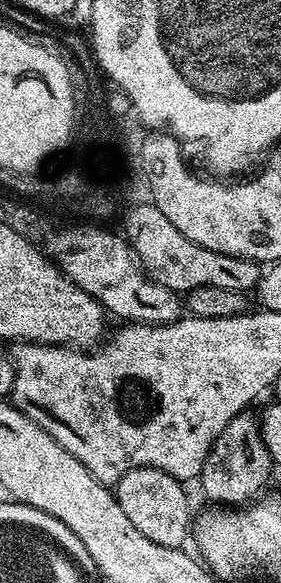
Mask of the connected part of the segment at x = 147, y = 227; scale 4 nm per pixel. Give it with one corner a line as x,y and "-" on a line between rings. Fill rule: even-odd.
138,204
138,246
131,246
144,268
144,273
153,278
160,286
177,292
187,292
194,288
230,288
241,292
255,291
260,281
261,267
257,263
230,256
222,252
210,252
210,248
202,248
194,244
194,240
186,240
162,212
151,204

